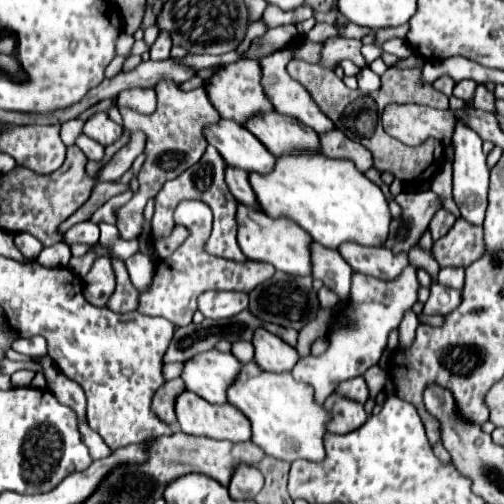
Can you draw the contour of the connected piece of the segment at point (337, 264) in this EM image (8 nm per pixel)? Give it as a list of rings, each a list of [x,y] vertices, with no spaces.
[[[313,244],[313,278],[319,278],[331,292],[339,296],[339,302],[345,302],[351,288],[353,268],[341,258],[339,252],[329,252],[321,244]]]

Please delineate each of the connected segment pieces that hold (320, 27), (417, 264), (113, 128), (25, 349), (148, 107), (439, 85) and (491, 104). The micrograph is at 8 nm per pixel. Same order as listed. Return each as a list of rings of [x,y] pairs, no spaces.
[[[321,22],[321,24],[315,24],[313,26],[313,30],[305,36],[305,40],[309,40],[309,42],[323,42],[325,38],[331,38],[331,36],[337,36],[333,24]]]
[[[419,243],[412,247],[408,253],[409,263],[417,269],[426,270],[433,280],[436,280],[440,267],[433,258],[431,250],[424,251]]]
[[[97,112],[95,116],[91,116],[87,122],[85,122],[85,128],[83,132],[97,140],[99,144],[103,146],[111,146],[115,140],[121,138],[123,134],[123,128],[119,124],[115,124],[113,120],[109,120],[109,116],[105,112]]]
[[[41,336],[19,338],[13,342],[13,350],[27,354],[27,356],[47,356],[47,340]]]
[[[133,88],[133,90],[123,90],[117,96],[117,106],[119,108],[133,108],[139,114],[151,114],[155,112],[157,100],[155,100],[155,90],[145,90],[145,88]]]
[[[443,76],[443,78],[439,78],[439,80],[433,82],[433,88],[439,90],[439,92],[443,92],[445,96],[451,96],[453,88],[455,88],[455,82],[449,76]]]
[[[479,84],[479,86],[477,86],[477,92],[475,92],[473,106],[475,106],[476,109],[495,112],[495,96],[491,96],[491,92],[489,92],[485,86]]]

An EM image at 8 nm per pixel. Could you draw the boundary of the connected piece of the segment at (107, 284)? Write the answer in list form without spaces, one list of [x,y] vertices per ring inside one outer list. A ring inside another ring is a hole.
[[[105,256],[95,258],[89,274],[83,278],[85,286],[85,298],[93,304],[93,306],[105,306],[107,298],[113,294],[115,290],[115,274],[111,268],[111,260],[105,262]]]

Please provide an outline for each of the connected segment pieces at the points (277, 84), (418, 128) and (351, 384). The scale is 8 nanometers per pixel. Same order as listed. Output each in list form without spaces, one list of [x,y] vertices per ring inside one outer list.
[[[289,46],[283,48],[283,50],[277,50],[277,52],[271,54],[271,56],[261,58],[263,88],[265,88],[265,92],[269,92],[269,98],[273,100],[273,106],[277,108],[279,114],[287,114],[287,116],[293,116],[293,118],[301,120],[303,124],[307,124],[309,128],[313,128],[317,134],[325,134],[325,132],[335,130],[335,124],[317,108],[317,104],[313,102],[313,98],[309,96],[309,92],[307,92],[299,82],[295,82],[295,80],[287,74],[285,66],[289,64],[289,60],[293,60],[293,52],[289,50]]]
[[[391,104],[383,112],[385,132],[409,146],[419,146],[427,138],[449,144],[455,124],[457,118],[451,110],[435,110],[429,106]]]
[[[363,376],[345,380],[345,384],[339,384],[337,392],[345,392],[345,396],[349,396],[351,400],[357,400],[361,404],[369,398],[369,388],[367,388],[367,382],[363,380]]]

